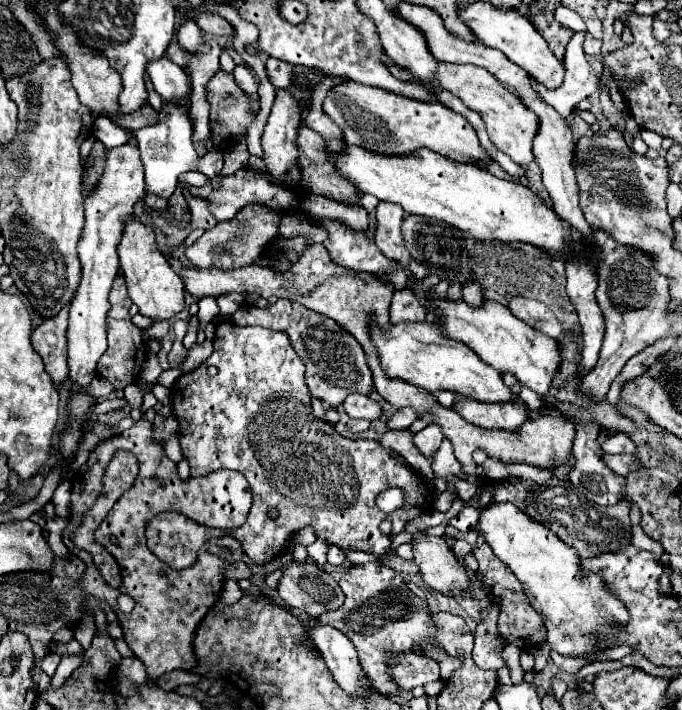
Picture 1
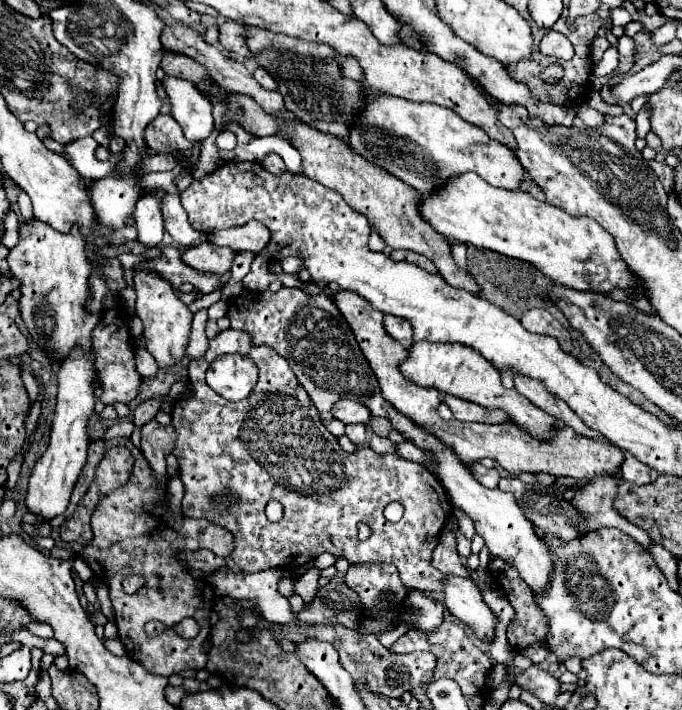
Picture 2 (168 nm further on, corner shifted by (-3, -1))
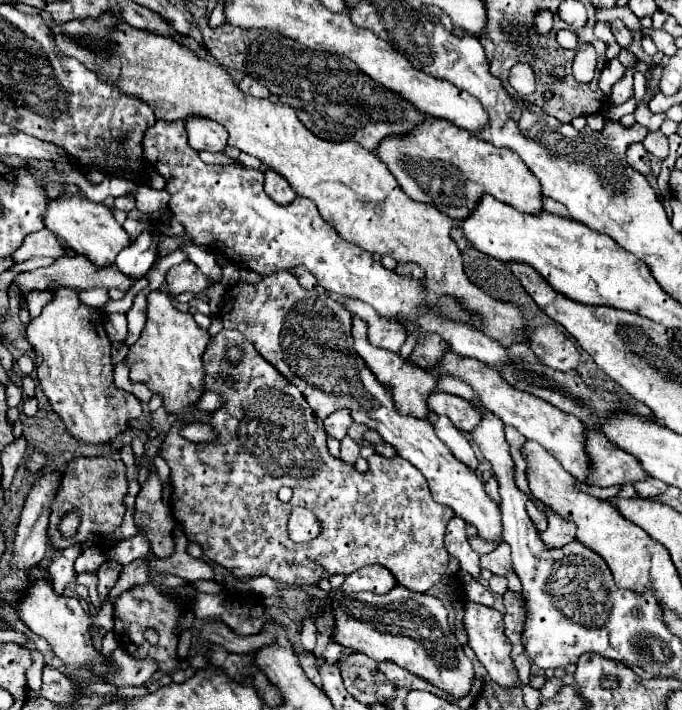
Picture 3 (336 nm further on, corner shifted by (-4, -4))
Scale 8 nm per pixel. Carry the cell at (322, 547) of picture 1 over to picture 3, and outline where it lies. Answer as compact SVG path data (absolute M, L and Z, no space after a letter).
M312 616L302 620L302 646L312 652L316 646L316 622Z

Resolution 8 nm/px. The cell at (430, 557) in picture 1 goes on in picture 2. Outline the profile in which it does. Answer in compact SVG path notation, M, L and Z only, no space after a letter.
M447 575L445 607L461 623L473 629L477 639L491 643L495 637L495 615L481 599L479 587L471 579Z

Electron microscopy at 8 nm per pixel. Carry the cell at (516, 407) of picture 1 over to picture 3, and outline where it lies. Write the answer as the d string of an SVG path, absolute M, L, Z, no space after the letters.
M434 392L432 398L428 398L428 408L436 414L448 416L462 432L472 432L482 420L482 414L468 400L446 392Z

